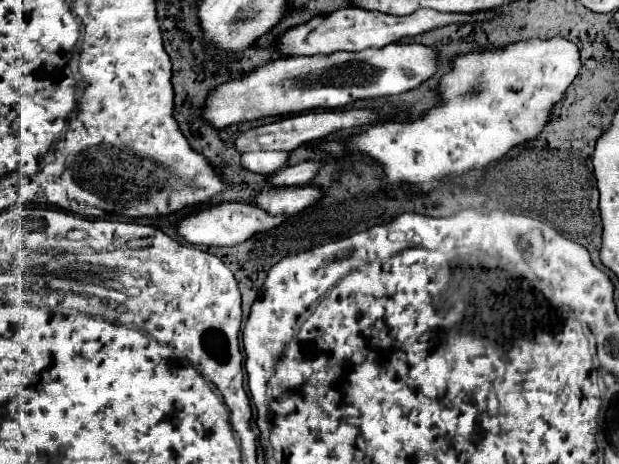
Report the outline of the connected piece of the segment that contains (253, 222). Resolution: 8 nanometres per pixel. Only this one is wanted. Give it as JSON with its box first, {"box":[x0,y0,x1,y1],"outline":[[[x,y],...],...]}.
{"box":[177,203,287,247],"outline":[[[221,203],[215,207],[207,207],[203,211],[191,213],[189,217],[185,217],[179,223],[177,229],[179,229],[179,235],[185,237],[193,245],[223,247],[223,245],[239,245],[239,243],[243,243],[259,233],[271,231],[271,229],[283,225],[285,221],[287,221],[287,215],[267,215],[265,211],[261,211],[249,203]]]}

